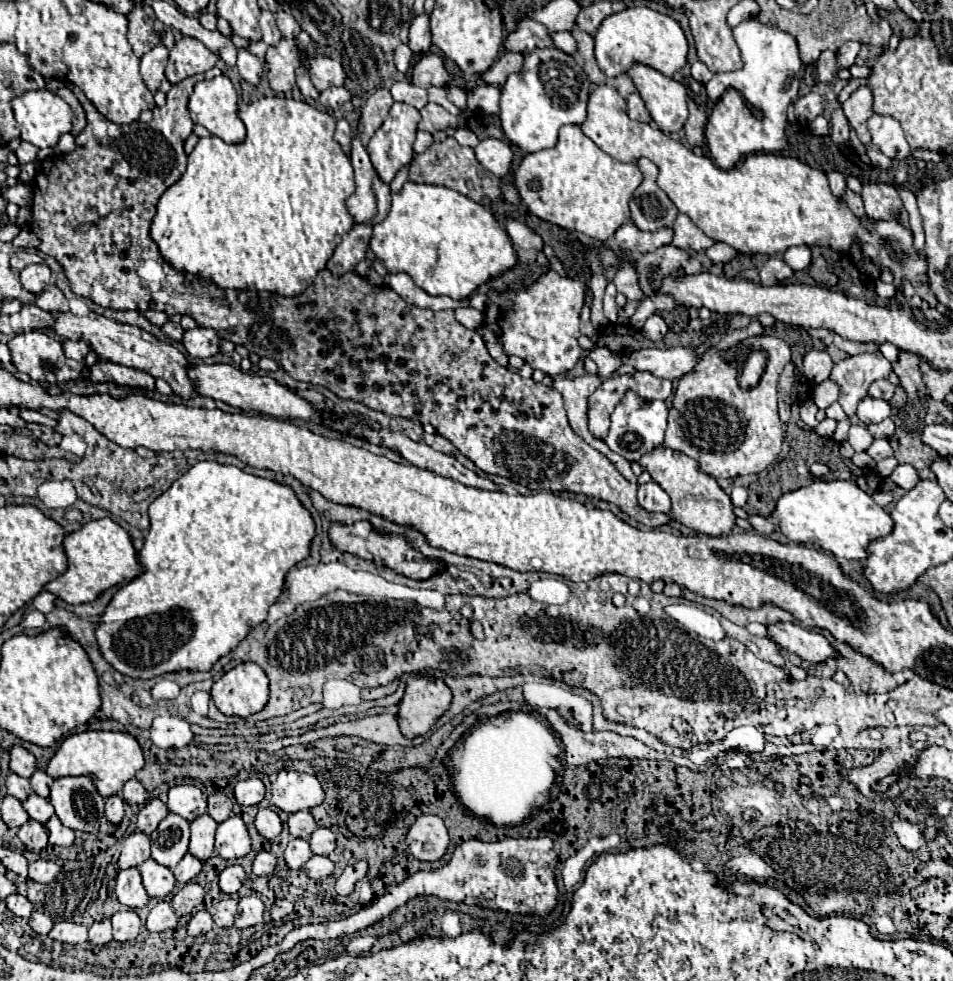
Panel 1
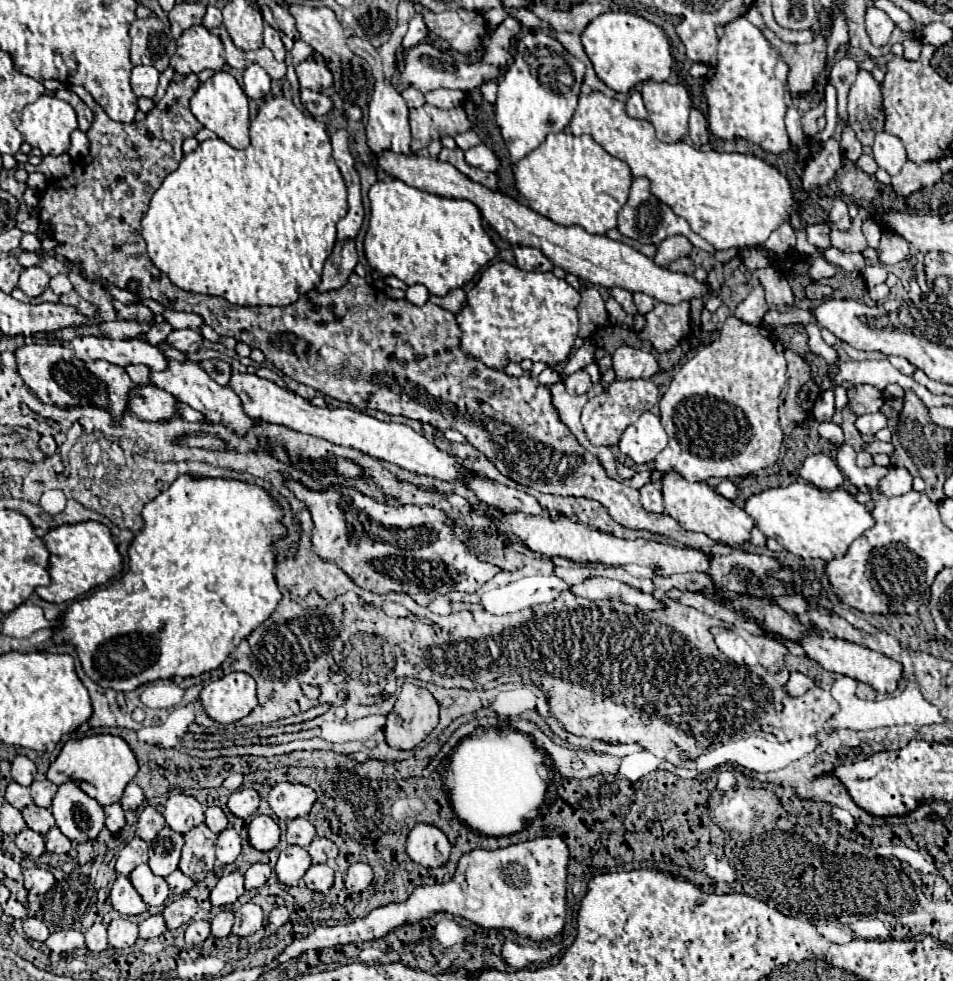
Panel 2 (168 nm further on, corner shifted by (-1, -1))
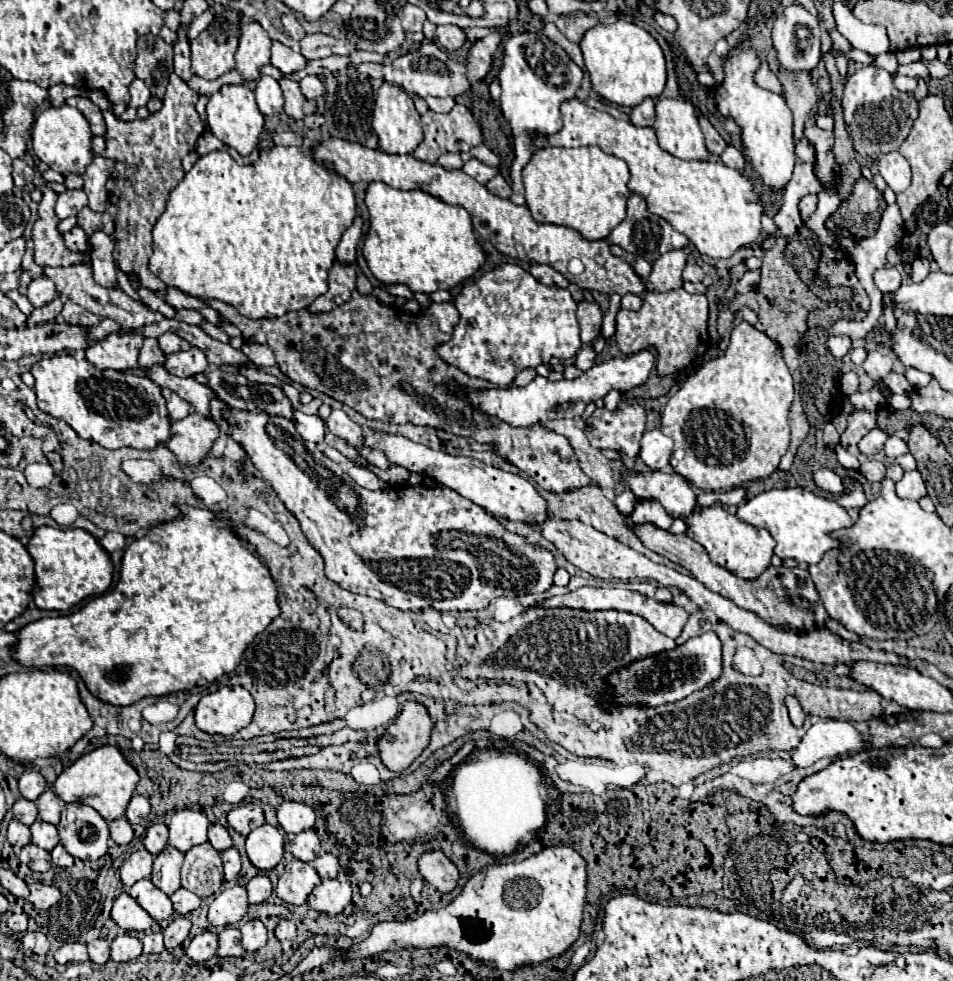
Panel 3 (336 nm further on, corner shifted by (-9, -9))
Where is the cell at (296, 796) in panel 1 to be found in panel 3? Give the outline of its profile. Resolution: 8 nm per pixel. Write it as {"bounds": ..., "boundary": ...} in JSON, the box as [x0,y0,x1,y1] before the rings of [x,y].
{"bounds":[277,802,315,834],"boundary":[[[283,802],[277,810],[277,820],[287,834],[299,834],[313,828],[315,812],[311,806],[301,802]]]}

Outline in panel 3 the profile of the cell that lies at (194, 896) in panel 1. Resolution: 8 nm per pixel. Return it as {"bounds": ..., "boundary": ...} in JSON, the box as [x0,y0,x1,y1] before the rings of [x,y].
{"bounds":[163,916,191,948],"boundary":[[[175,916],[173,922],[163,930],[163,938],[165,938],[165,948],[177,948],[181,946],[191,930],[191,922],[187,916]]]}

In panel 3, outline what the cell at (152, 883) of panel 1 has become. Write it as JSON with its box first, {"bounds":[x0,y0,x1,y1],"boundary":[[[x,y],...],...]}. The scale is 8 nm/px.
{"bounds":[127,878,173,920],"boundary":[[[149,878],[135,882],[127,894],[153,918],[153,920],[167,920],[173,916],[173,906],[169,896],[165,896],[159,888],[153,886]]]}

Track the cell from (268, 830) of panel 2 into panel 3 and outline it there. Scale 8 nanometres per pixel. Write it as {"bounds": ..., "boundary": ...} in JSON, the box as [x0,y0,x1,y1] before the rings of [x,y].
{"bounds":[245,824,283,870],"boundary":[[[263,824],[249,832],[245,840],[247,858],[259,870],[271,870],[283,860],[283,836],[271,824]]]}

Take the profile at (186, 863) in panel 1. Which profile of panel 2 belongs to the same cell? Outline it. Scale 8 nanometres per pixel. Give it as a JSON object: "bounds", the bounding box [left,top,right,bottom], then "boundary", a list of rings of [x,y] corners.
{"bounds":[167,868,195,896],"boundary":[[[179,868],[167,876],[167,884],[171,888],[171,894],[175,894],[175,896],[183,896],[185,892],[189,892],[195,886],[195,882],[191,878],[187,878],[187,874],[183,874]]]}

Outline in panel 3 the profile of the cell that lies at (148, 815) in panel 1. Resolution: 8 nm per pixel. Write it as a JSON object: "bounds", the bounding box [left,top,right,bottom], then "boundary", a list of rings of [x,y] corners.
{"bounds":[143,824,167,856],"boundary":[[[153,824],[147,830],[147,836],[143,838],[143,844],[153,856],[157,856],[167,846],[167,826],[165,824]]]}

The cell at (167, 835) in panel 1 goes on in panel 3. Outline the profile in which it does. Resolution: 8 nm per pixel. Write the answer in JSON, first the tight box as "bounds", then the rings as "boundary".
{"bounds":[151,846,183,896],"boundary":[[[167,846],[163,852],[155,856],[151,882],[167,896],[175,894],[181,888],[181,878],[179,878],[181,864],[183,864],[183,852],[179,852],[173,846]]]}

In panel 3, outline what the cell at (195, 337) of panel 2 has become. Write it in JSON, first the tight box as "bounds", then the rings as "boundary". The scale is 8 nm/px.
{"bounds":[157,332,191,354],"boundary":[[[165,332],[157,338],[159,342],[159,348],[165,352],[165,354],[171,354],[171,352],[179,352],[179,350],[189,350],[191,344],[187,340],[183,340],[181,336],[173,334],[173,332]]]}

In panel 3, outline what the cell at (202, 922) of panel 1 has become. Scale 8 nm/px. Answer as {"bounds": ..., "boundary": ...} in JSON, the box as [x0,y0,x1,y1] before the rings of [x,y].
{"bounds":[187,932,217,962],"boundary":[[[203,932],[199,936],[195,936],[187,948],[187,956],[193,962],[205,962],[209,958],[213,958],[217,952],[217,934],[213,932]]]}

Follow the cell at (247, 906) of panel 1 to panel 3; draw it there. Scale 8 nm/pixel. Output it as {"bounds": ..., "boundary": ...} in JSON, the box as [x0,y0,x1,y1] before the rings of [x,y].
{"bounds":[241,920,267,952],"boundary":[[[249,920],[241,926],[241,944],[247,952],[255,952],[267,942],[267,928],[261,920]]]}

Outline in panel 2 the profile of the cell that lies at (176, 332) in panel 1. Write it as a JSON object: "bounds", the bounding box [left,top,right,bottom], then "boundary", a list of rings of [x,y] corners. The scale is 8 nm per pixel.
{"bounds":[147,322,173,344],"boundary":[[[159,322],[159,324],[153,324],[151,330],[147,332],[147,342],[149,344],[159,344],[159,342],[165,342],[167,334],[173,332],[173,326],[169,322]]]}

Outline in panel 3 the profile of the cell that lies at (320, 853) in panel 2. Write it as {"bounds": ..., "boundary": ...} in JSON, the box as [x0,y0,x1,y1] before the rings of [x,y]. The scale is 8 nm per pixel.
{"bounds":[311,854,339,880],"boundary":[[[321,854],[317,860],[311,862],[311,866],[317,870],[317,874],[321,876],[321,880],[337,878],[339,860],[337,860],[337,856],[333,856],[333,854]]]}

